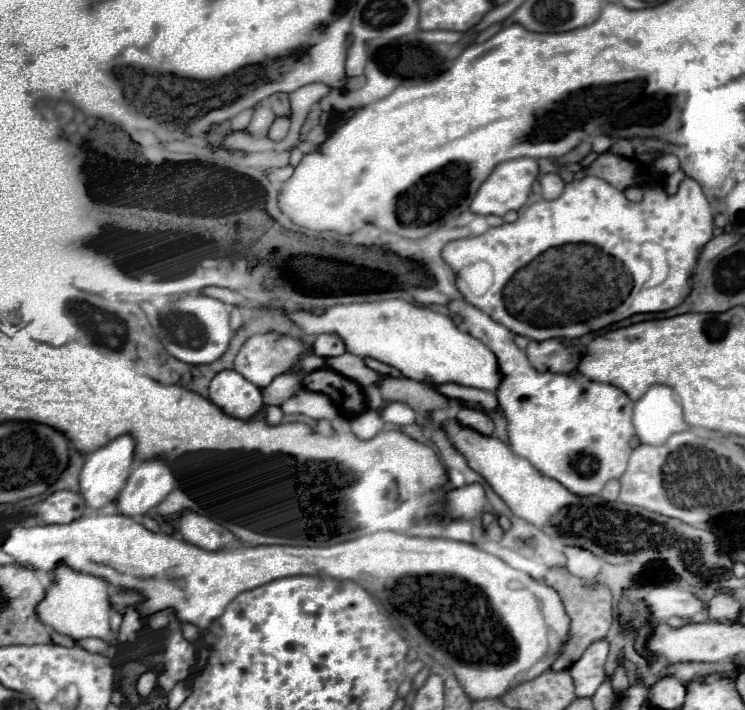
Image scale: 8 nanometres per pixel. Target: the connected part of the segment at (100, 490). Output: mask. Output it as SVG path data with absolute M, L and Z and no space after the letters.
M122 434L112 442L108 442L106 446L88 454L86 464L80 472L80 492L90 508L102 508L114 500L118 504L118 496L124 490L134 464L134 448L136 448L134 438L130 434Z

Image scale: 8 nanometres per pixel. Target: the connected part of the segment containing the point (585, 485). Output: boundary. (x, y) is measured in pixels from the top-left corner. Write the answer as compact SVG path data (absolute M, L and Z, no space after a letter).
M456 298L454 302L450 302L448 308L454 314L464 318L464 322L470 326L468 332L474 338L478 338L482 344L486 344L498 360L502 380L496 388L496 398L508 422L506 426L508 444L514 454L530 460L538 472L558 480L564 488L568 488L576 496L598 496L608 480L620 478L624 474L630 452L632 452L630 440L634 436L634 426L632 426L632 402L628 400L624 392L620 392L620 388L612 384L592 382L586 378L578 380L566 374L538 372L528 362L526 352L514 344L514 334L508 328L504 328L502 324L496 324L490 316L486 316L478 308L472 308L472 306L468 308L468 304L462 302L462 298Z

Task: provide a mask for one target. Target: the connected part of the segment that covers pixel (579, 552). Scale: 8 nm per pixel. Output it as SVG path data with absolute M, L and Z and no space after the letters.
M564 546L564 556L566 556L566 568L574 574L580 576L582 580L594 580L598 574L600 566L604 564L596 554L588 552L586 548L580 546Z

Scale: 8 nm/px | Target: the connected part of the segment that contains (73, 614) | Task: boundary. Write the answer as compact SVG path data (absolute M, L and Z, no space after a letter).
M58 564L54 568L52 586L38 602L36 614L42 624L50 626L58 634L70 636L72 640L100 638L110 646L118 644L118 636L110 628L110 584L98 576L72 572L72 568L68 568L66 564Z

